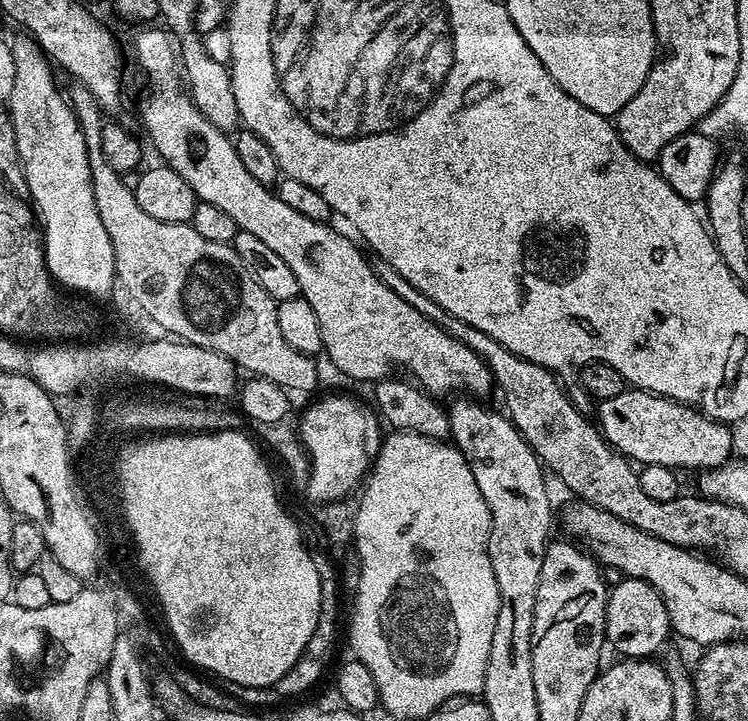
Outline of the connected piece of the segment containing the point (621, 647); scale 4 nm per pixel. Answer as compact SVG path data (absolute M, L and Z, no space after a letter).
M627 578L617 579L617 584L611 585L608 601L606 602L606 622L604 623L604 634L609 645L612 644L620 651L619 655L624 658L652 658L655 652L667 642L668 636L673 635L672 623L668 617L666 610L666 602L662 602L662 598L658 594L658 590L654 590L654 586L650 586L644 580L630 580Z

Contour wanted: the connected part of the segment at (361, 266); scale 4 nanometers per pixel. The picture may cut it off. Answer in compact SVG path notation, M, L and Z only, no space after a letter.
M144 26L139 29L140 33L137 34L136 37L132 40L132 52L134 55L136 55L136 60L138 63L140 63L140 68L142 71L144 71L144 76L146 79L148 79L148 93L145 94L144 97L140 100L140 120L142 123L144 123L144 128L146 131L148 131L148 140L147 143L150 145L152 143L152 148L154 151L157 152L158 155L161 156L163 163L167 165L167 167L172 168L175 170L178 174L182 174L182 178L186 178L186 182L190 186L190 190L194 190L194 194L196 195L197 201L201 204L209 204L210 206L219 206L223 212L226 214L230 214L230 218L234 218L234 222L236 223L237 229L242 232L249 232L250 234L254 234L254 238L262 238L262 242L266 242L266 246L270 246L270 250L274 250L274 254L278 254L278 258L282 258L282 262L286 262L286 266L290 266L291 272L294 274L294 278L298 278L298 286L300 287L300 295L304 297L304 300L306 302L310 302L310 306L314 309L314 315L318 317L318 330L322 330L322 342L324 343L322 352L323 355L328 355L328 360L330 363L333 364L334 367L337 368L338 371L341 372L344 376L349 376L352 380L372 380L371 382L379 382L385 378L391 377L393 375L392 372L395 370L395 368L401 368L401 373L407 374L415 383L419 384L421 388L424 389L425 392L428 393L429 396L433 398L441 398L440 396L448 396L451 394L451 392L469 392L469 397L472 398L480 398L476 396L484 396L487 394L488 391L493 391L494 388L494 381L492 378L492 371L488 368L487 364L485 364L484 359L482 359L478 354L474 354L474 350L470 350L470 346L466 346L462 342L458 342L458 338L454 338L452 335L450 335L449 332L446 330L442 330L439 326L437 326L434 322L430 322L430 318L426 318L426 314L418 314L418 310L414 310L414 306L410 306L410 302L406 302L406 298L398 298L398 294L394 294L394 290L390 290L390 286L386 286L386 282L382 282L378 278L378 274L376 273L376 269L374 267L373 261L370 259L367 260L366 257L363 256L362 253L360 253L361 245L357 243L355 239L354 241L351 240L348 236L343 236L342 233L339 232L338 229L332 228L333 225L331 223L327 224L319 224L318 222L314 222L314 218L306 218L306 214L298 214L298 210L293 210L291 206L286 206L286 202L282 202L282 198L275 192L273 189L267 188L266 186L262 186L262 182L254 182L254 177L252 177L247 171L246 166L242 166L242 158L238 158L238 154L236 153L236 146L235 143L225 133L220 132L218 130L218 126L210 126L210 122L206 122L206 118L202 118L202 114L198 110L198 106L194 106L194 102L192 101L192 97L188 95L185 85L182 83L182 72L181 69L178 67L178 52L177 49L174 47L174 40L171 35L163 27L160 28L152 28L156 26Z

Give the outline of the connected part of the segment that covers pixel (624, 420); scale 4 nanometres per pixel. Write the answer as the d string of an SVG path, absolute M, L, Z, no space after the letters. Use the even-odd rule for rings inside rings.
M625 387L618 398L606 398L598 404L598 427L605 440L622 456L637 465L657 464L673 470L707 470L729 463L732 431L719 420L710 420L703 412L665 396L656 396L640 388Z

